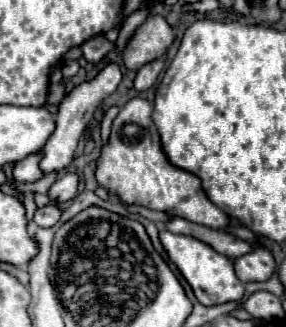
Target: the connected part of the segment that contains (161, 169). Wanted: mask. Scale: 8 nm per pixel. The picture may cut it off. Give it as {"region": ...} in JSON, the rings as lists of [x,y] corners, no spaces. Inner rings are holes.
{"region":[[[132,98],[124,104],[120,114],[112,122],[110,138],[100,150],[100,158],[96,162],[96,180],[108,192],[120,198],[124,204],[138,204],[150,210],[162,210],[178,218],[186,218],[196,224],[204,224],[208,228],[224,228],[228,224],[226,214],[216,208],[204,194],[200,180],[174,168],[162,152],[160,136],[156,126],[148,116],[152,116],[152,104],[146,98]],[[148,126],[150,126],[150,140],[148,140]]]}

